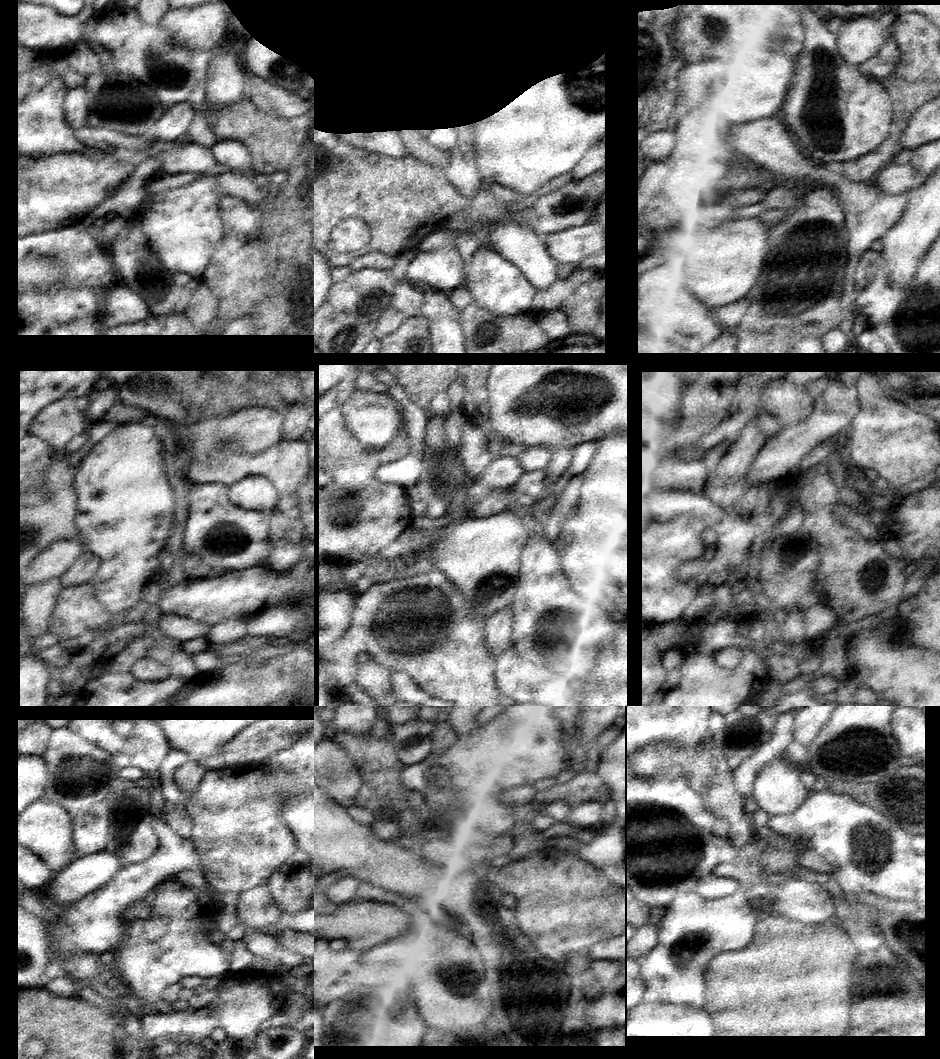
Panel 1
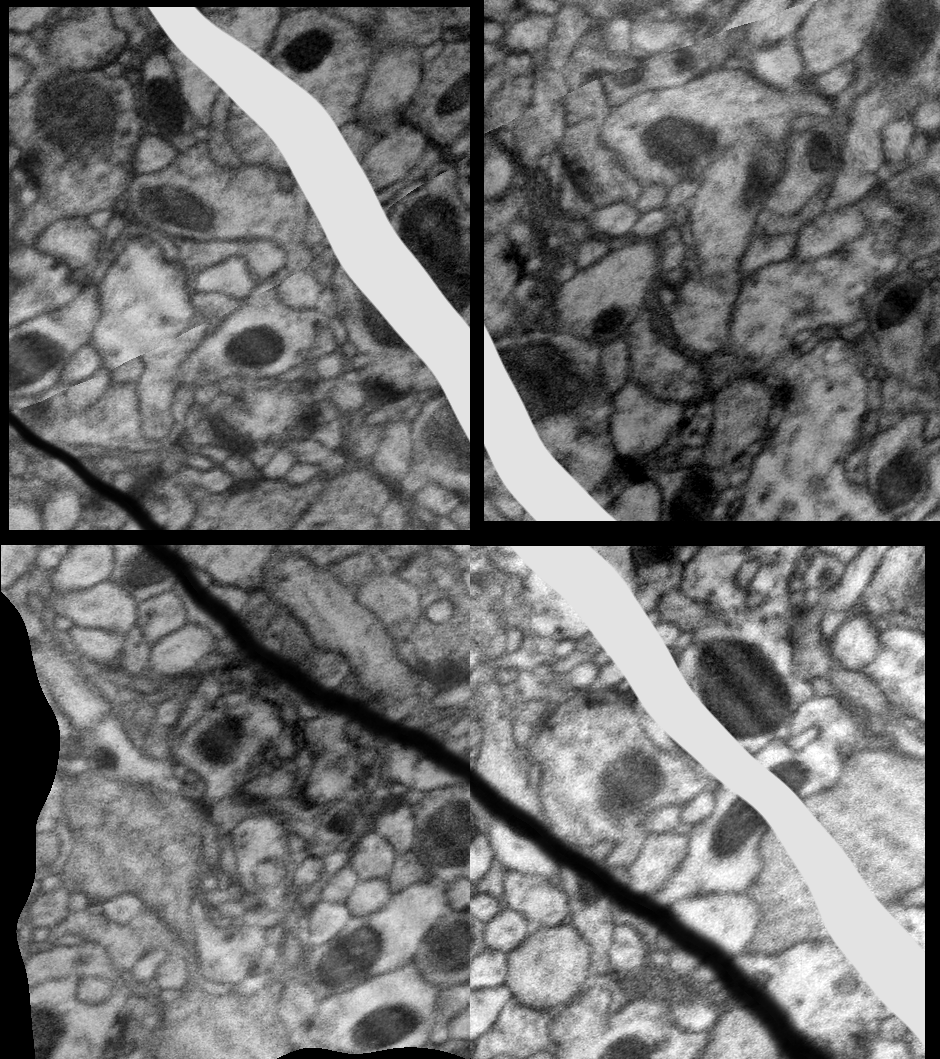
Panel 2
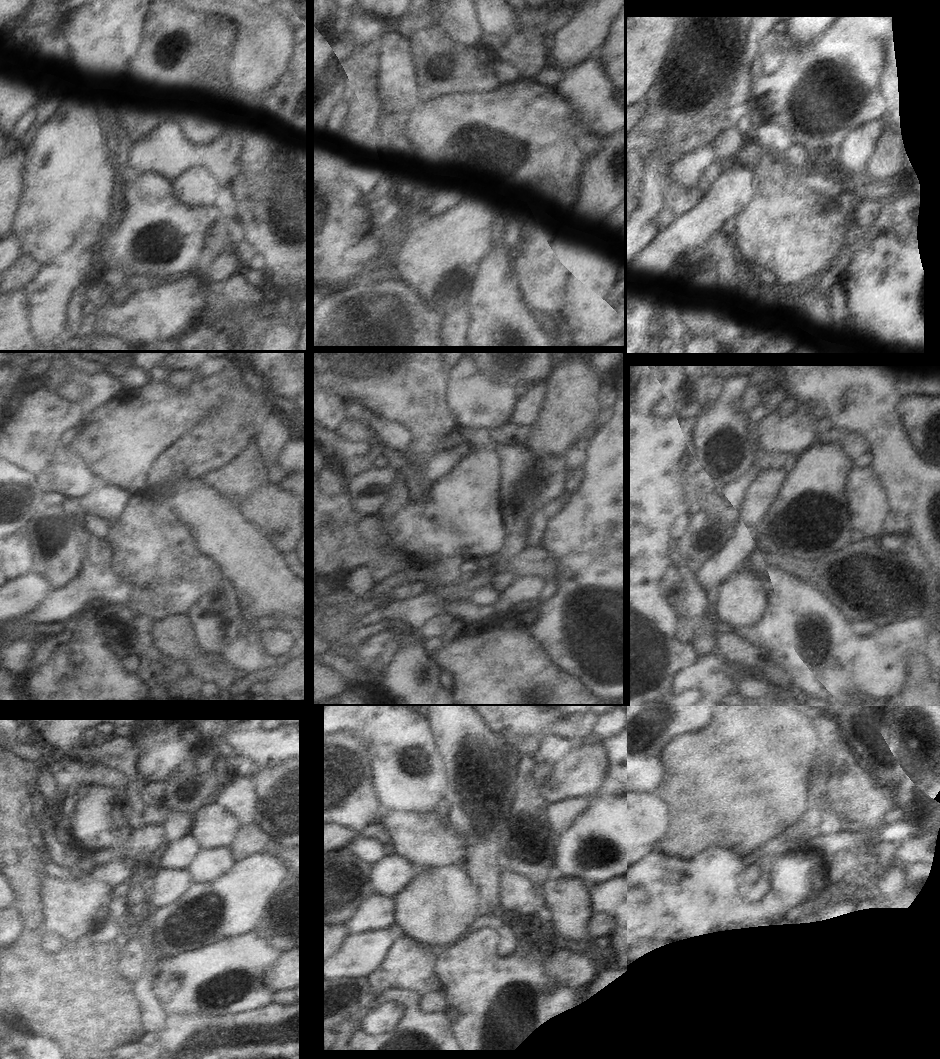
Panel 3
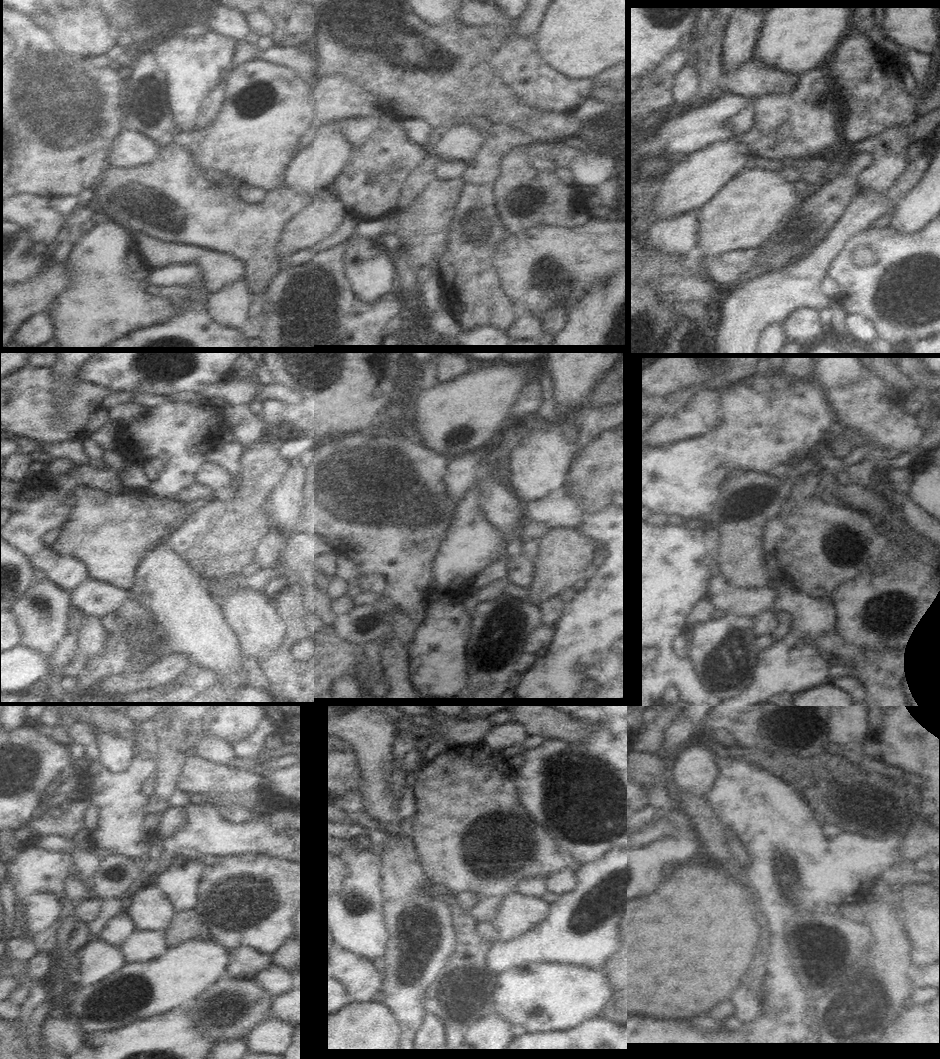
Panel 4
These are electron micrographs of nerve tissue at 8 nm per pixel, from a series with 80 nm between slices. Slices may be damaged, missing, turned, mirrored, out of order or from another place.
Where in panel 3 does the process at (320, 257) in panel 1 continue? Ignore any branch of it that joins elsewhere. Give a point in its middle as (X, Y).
(264, 47)

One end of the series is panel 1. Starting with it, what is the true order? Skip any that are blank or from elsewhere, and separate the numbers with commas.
1, 3, 2, 4

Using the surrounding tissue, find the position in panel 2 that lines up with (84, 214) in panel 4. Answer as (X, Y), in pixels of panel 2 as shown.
(118, 231)

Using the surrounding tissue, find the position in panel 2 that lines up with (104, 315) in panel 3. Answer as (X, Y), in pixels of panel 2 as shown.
(213, 408)

